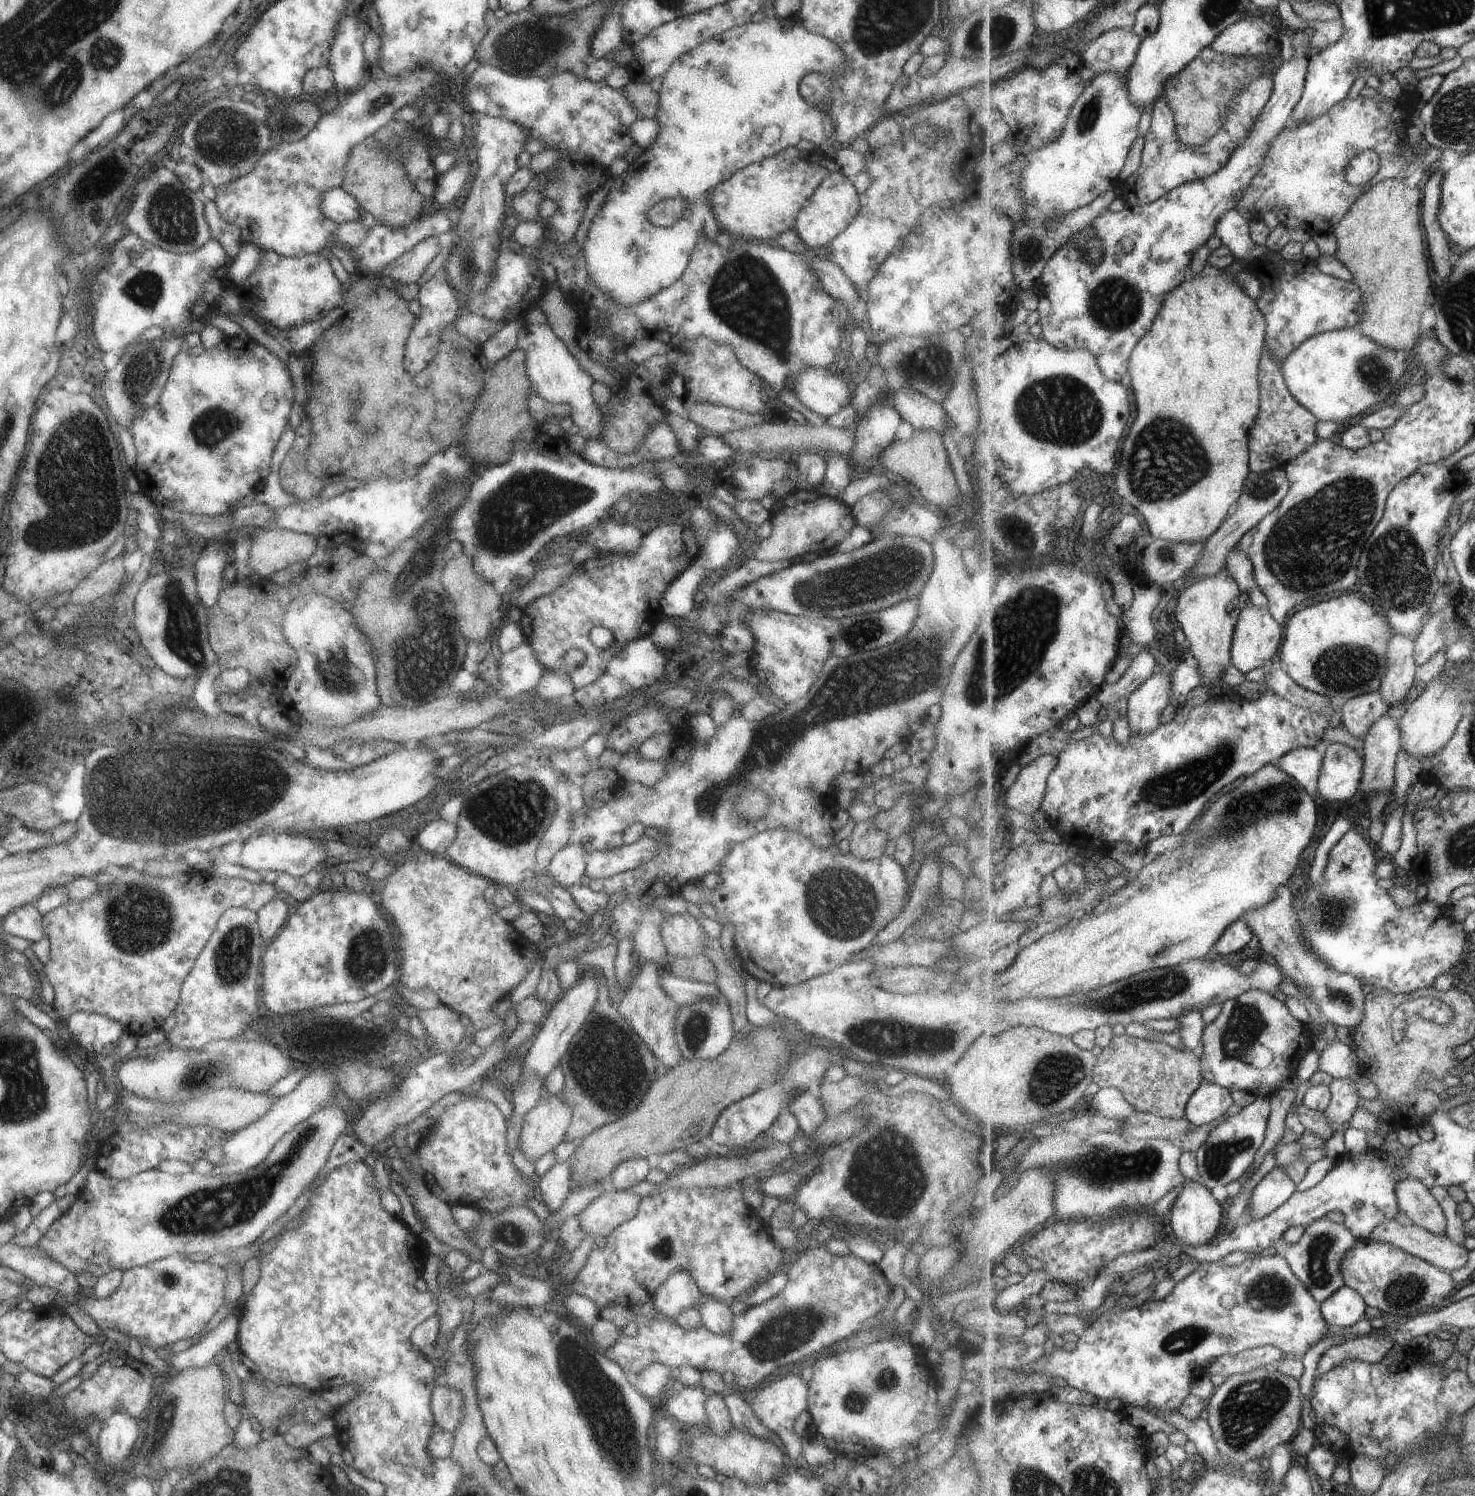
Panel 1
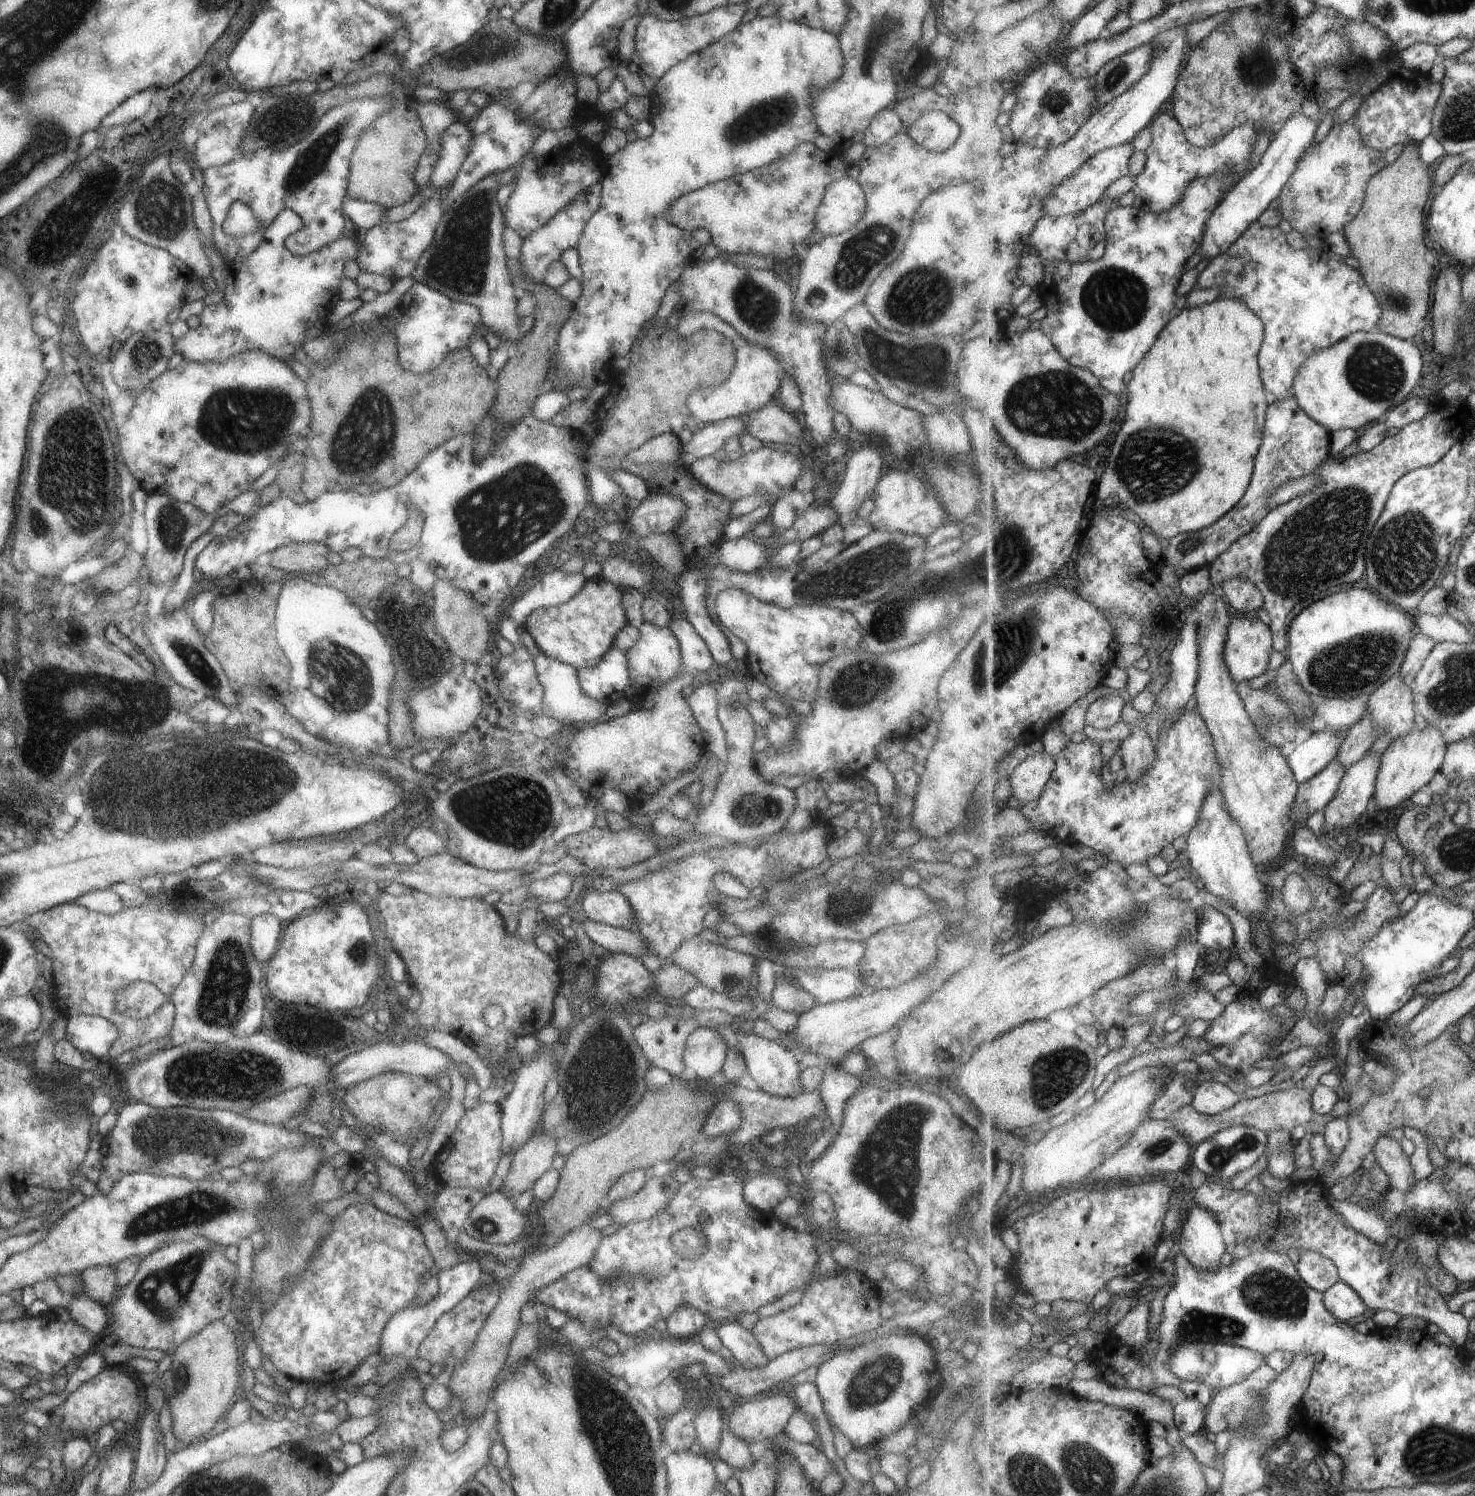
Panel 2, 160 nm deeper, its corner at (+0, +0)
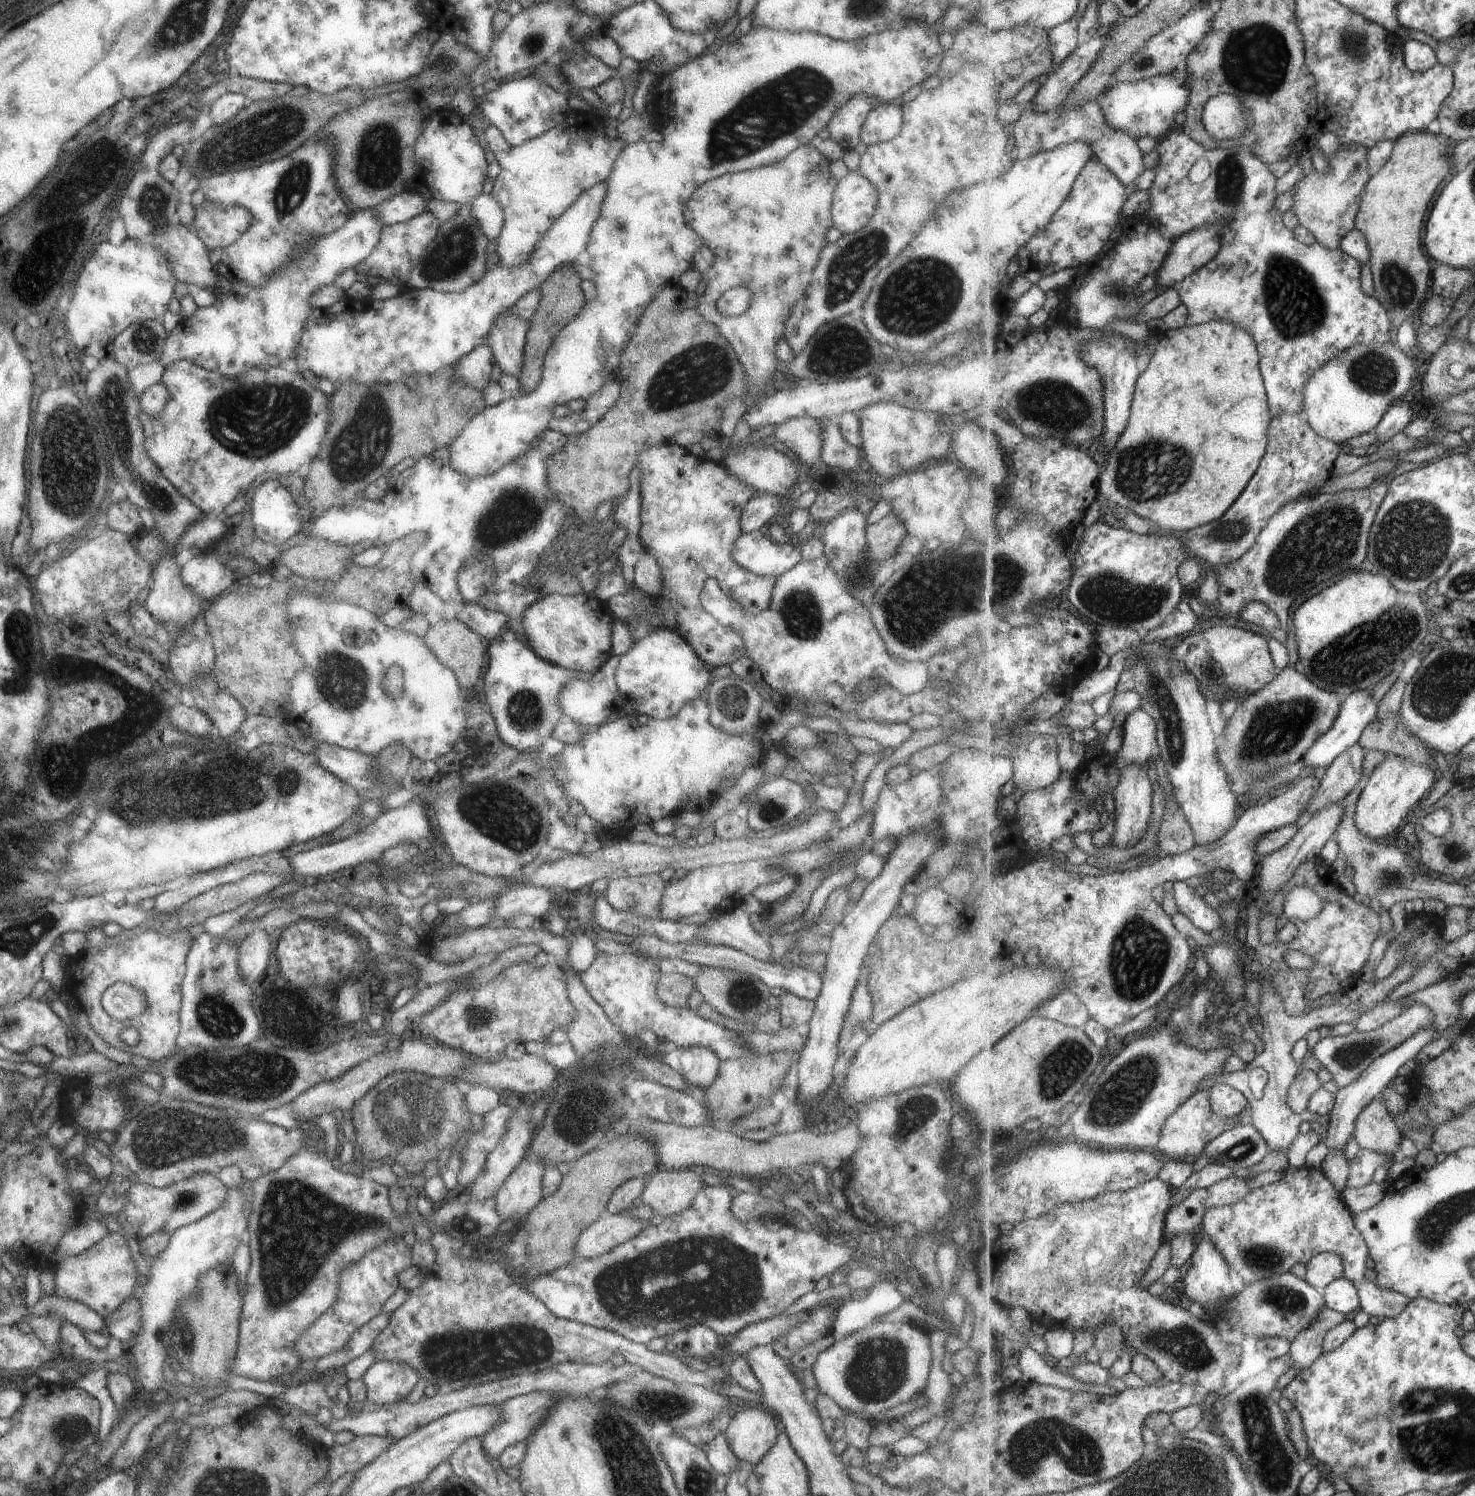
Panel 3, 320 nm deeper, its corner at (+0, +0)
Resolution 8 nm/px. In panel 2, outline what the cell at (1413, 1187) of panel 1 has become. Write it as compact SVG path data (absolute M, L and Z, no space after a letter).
M1388 1133L1382 1134L1373 1147L1377 1164L1389 1178L1389 1188L1410 1191L1415 1188L1418 1178L1413 1170L1410 1156L1401 1148L1401 1141Z

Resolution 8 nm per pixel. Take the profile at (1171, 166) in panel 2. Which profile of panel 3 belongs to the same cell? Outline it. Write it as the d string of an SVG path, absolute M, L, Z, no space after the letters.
M1182 129L1172 130L1165 140L1159 142L1158 154L1159 164L1154 168L1156 179L1154 185L1149 189L1149 208L1147 209L1151 216L1151 223L1157 230L1164 235L1166 239L1176 240L1185 233L1201 228L1203 225L1217 225L1222 219L1231 219L1224 227L1220 228L1220 249L1219 252L1197 272L1188 276L1180 282L1179 294L1182 303L1188 309L1188 319L1186 326L1200 325L1211 321L1227 321L1233 323L1239 328L1249 331L1253 335L1258 346L1260 358L1260 369L1264 376L1264 383L1268 391L1268 403L1270 404L1270 413L1273 418L1283 417L1284 415L1304 415L1305 389L1312 380L1313 375L1322 369L1329 361L1332 361L1344 350L1351 349L1355 345L1370 345L1377 343L1378 345L1387 345L1393 342L1392 338L1392 312L1380 301L1374 294L1368 296L1363 292L1361 286L1361 264L1357 258L1349 256L1340 248L1331 250L1326 246L1315 242L1307 245L1297 241L1293 236L1293 229L1287 228L1283 222L1283 211L1278 207L1277 190L1275 190L1275 170L1272 166L1258 159L1256 155L1251 154L1243 147L1231 147L1226 149L1207 149L1191 135L1185 133Z

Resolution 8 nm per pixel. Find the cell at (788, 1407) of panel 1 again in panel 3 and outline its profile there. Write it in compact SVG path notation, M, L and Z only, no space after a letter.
M758 1404L740 1408L723 1432L729 1450L739 1461L757 1464L777 1436L775 1416Z

